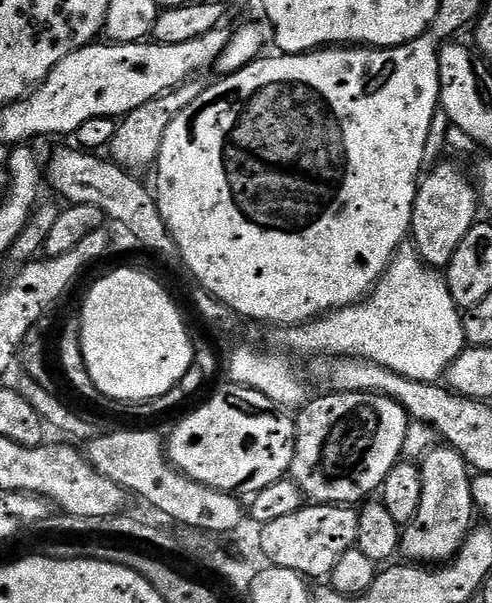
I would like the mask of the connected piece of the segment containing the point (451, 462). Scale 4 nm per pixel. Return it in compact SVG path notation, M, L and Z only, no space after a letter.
M448 445L434 446L420 460L419 466L423 497L419 501L419 513L404 524L400 554L418 565L440 565L456 555L475 523L471 468L464 457Z

